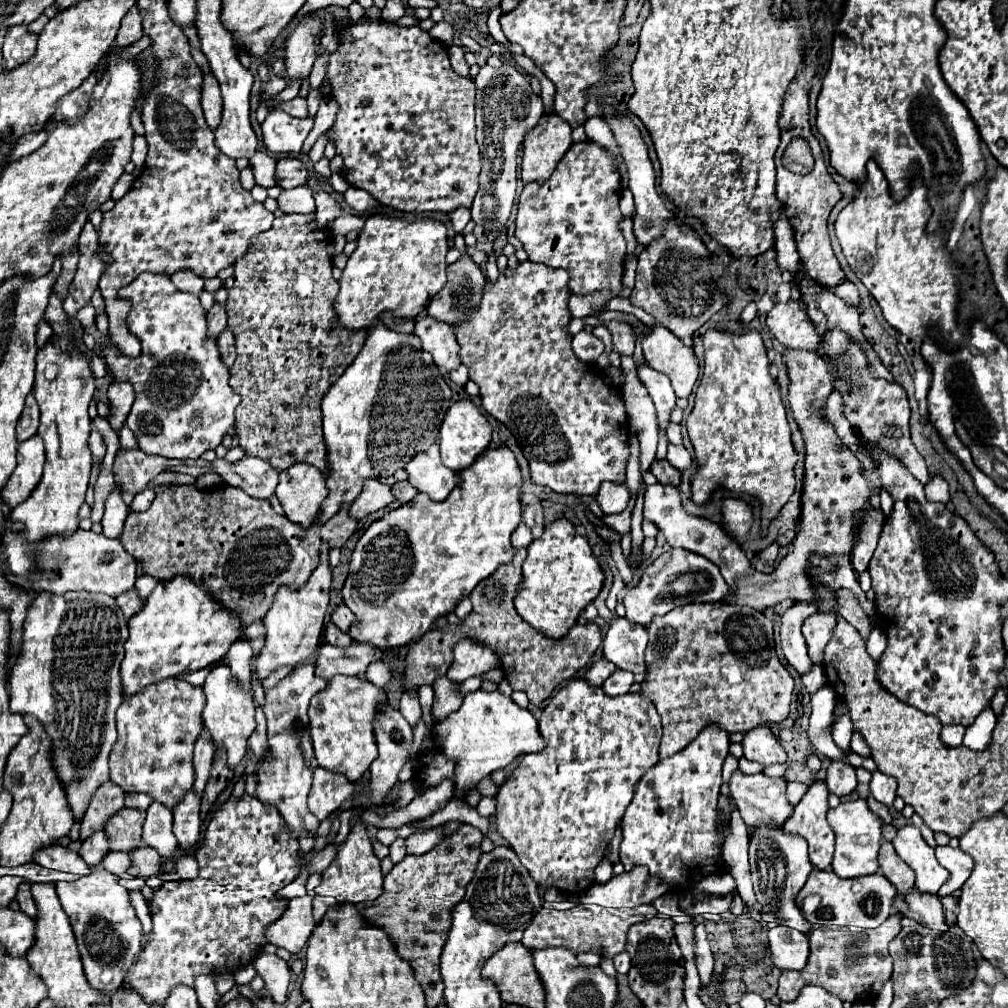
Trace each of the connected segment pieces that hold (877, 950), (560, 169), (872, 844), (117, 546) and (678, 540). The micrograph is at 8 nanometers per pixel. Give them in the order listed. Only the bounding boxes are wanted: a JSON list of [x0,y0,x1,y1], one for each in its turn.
[[778,915,900,1003],[514,141,626,295],[828,799,882,877],[34,529,136,597],[644,485,752,591]]

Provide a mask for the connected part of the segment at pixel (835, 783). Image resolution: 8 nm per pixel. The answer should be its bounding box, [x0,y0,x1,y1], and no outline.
[826,759,856,797]

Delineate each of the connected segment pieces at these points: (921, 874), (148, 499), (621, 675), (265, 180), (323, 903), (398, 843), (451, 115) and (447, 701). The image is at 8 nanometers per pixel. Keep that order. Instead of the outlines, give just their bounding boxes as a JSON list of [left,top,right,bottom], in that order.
[[892,825,950,895],[130,487,156,511],[604,669,634,697],[249,151,278,187],[312,895,338,923],[390,837,406,863],[326,17,480,213],[432,677,462,723]]

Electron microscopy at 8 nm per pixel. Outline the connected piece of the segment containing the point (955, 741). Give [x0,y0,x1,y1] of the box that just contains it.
[940,725,966,747]

